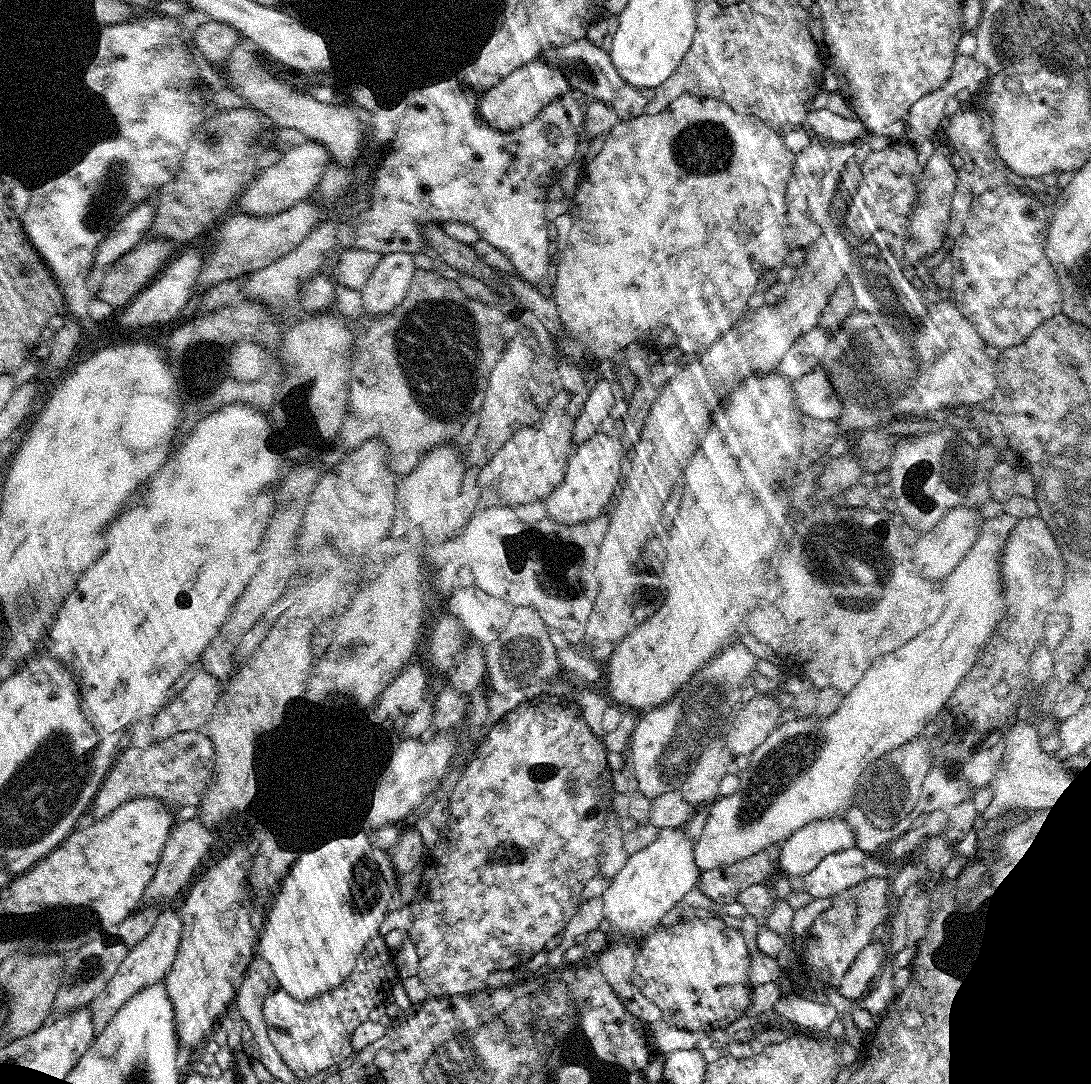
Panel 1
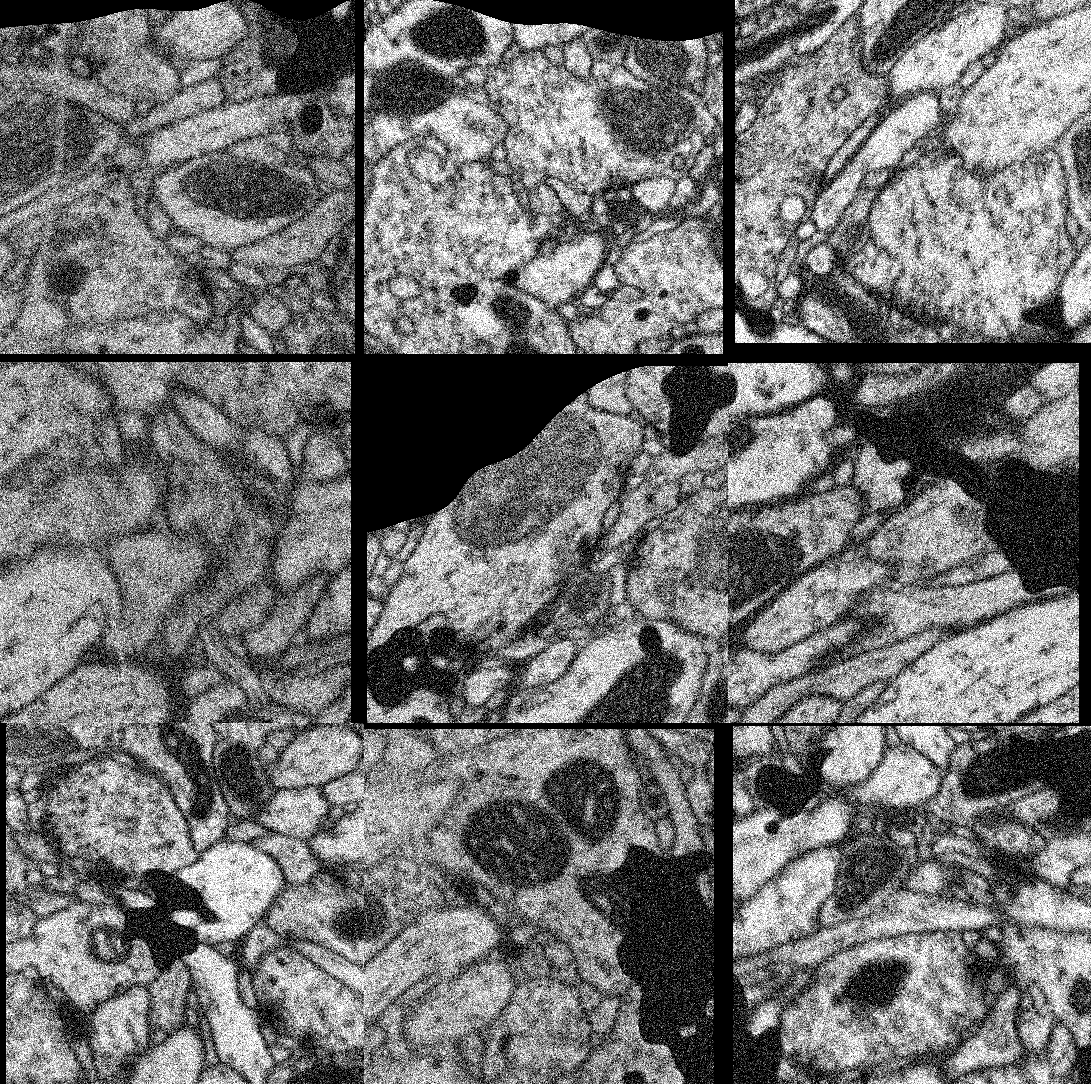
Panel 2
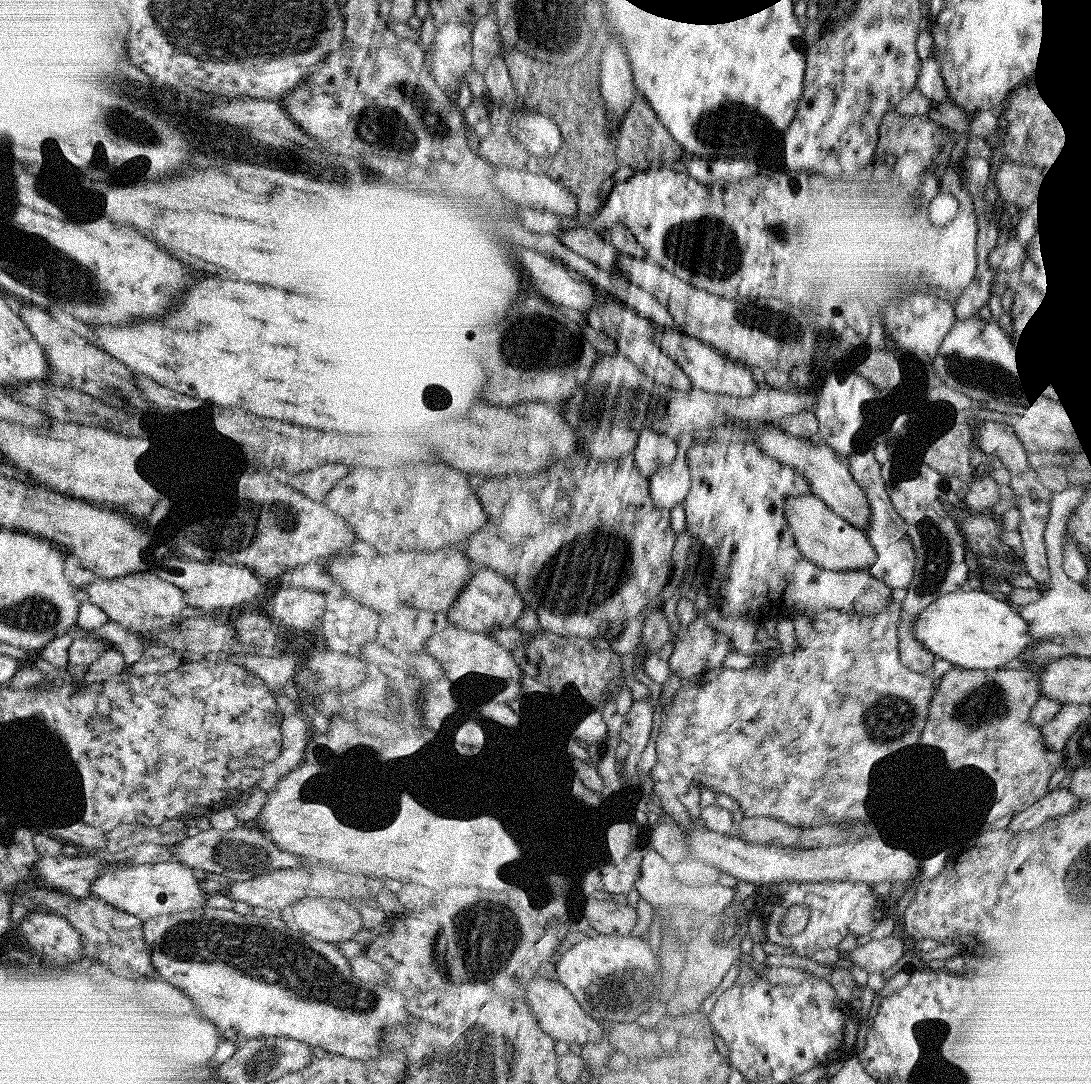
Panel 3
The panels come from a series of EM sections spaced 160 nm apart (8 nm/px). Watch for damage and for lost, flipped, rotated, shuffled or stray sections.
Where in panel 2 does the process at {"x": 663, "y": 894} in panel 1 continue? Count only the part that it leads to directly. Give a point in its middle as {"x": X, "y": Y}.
{"x": 939, "y": 57}

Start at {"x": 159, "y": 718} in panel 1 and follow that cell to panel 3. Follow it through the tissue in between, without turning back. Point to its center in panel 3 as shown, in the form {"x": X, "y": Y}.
{"x": 163, "y": 398}

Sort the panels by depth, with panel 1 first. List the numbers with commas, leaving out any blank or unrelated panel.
1, 3, 2

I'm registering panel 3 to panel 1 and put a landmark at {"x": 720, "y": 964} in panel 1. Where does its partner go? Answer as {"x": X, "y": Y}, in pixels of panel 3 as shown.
{"x": 55, "y": 961}

